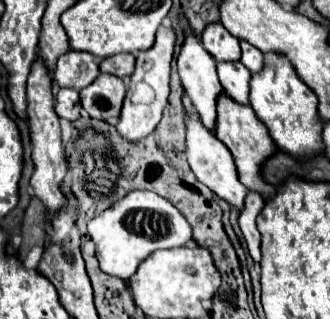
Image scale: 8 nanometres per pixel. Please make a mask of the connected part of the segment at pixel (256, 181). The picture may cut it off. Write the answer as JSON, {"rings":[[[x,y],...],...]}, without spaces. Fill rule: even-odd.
{"rings":[[[224,91],[218,97],[216,111],[218,111],[218,115],[216,115],[216,137],[230,149],[230,153],[234,157],[234,163],[236,163],[236,169],[238,169],[240,181],[248,189],[260,191],[264,195],[264,199],[268,199],[274,193],[274,187],[264,183],[262,177],[260,177],[262,161],[276,151],[276,143],[268,135],[268,129],[264,127],[264,123],[260,123],[258,115],[252,111],[250,105],[242,105],[242,103],[236,103],[234,99],[228,99],[228,95],[224,95]]]}

